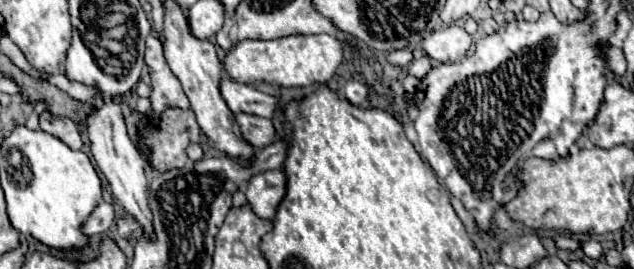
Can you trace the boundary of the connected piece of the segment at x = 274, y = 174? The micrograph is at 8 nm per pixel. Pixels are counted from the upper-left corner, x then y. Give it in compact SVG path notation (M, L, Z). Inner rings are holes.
M283 169L263 171L251 177L245 195L255 213L263 219L273 219L281 201L285 199L287 175Z

